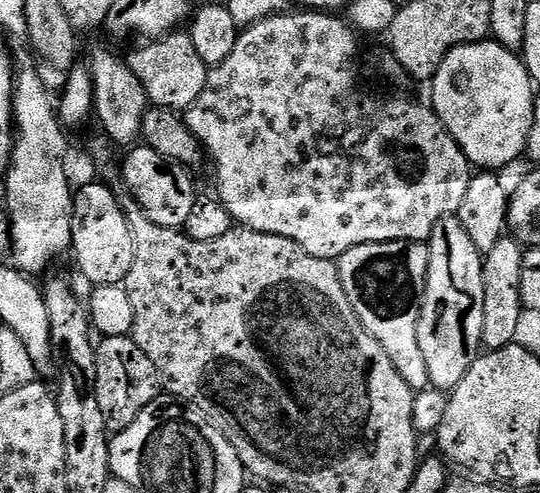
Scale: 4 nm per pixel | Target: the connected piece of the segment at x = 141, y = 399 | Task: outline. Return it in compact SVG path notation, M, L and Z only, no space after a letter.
M133 337L102 338L97 343L94 352L94 387L96 400L100 400L100 412L104 415L104 424L111 435L124 432L152 400L160 396L163 389L161 378L158 376L156 364L140 352Z

